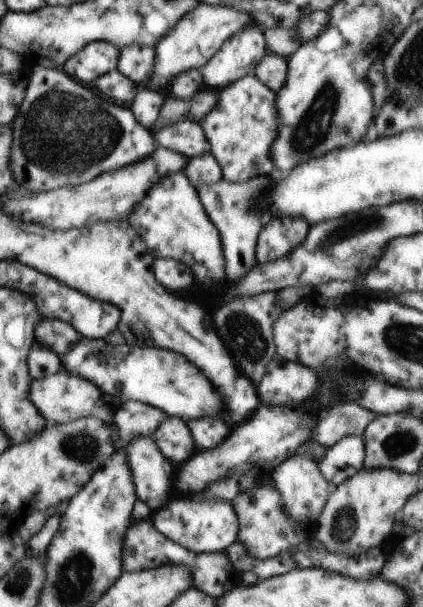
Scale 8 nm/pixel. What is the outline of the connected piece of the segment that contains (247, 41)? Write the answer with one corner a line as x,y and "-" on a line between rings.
253,23
229,39
200,70
205,86
213,91
230,88
237,81
254,74
268,53
265,31

